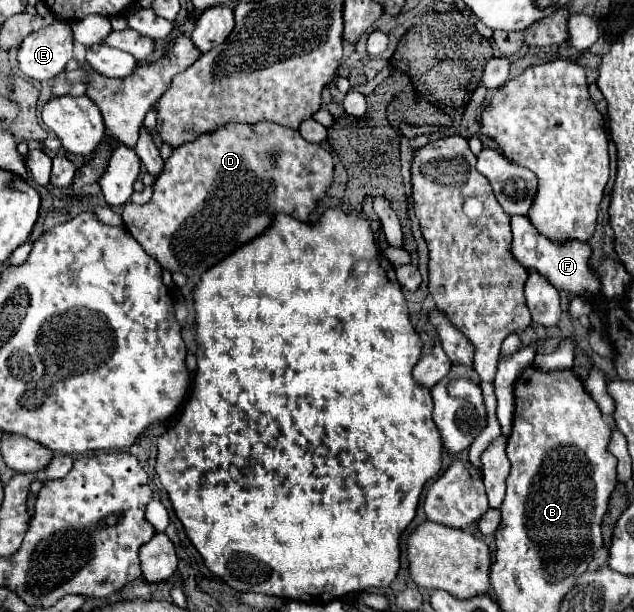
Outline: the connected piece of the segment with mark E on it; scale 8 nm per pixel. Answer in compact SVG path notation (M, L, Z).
M54 22L24 38L18 48L18 68L34 80L50 80L72 60L72 30L64 22Z

